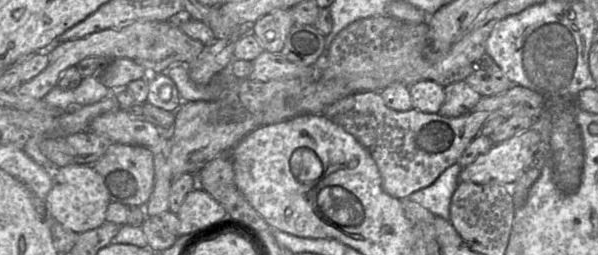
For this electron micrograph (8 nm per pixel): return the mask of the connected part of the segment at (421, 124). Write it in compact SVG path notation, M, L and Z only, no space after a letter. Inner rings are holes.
M512 86L500 94L481 97L474 108L459 117L425 113L414 108L396 111L385 105L379 92L351 94L326 107L321 114L342 127L370 152L379 169L383 190L388 195L402 200L431 185L448 167L456 163L489 117L500 115L509 118L513 115L525 115L537 119L542 113L543 106L544 101L540 94L523 86Z

